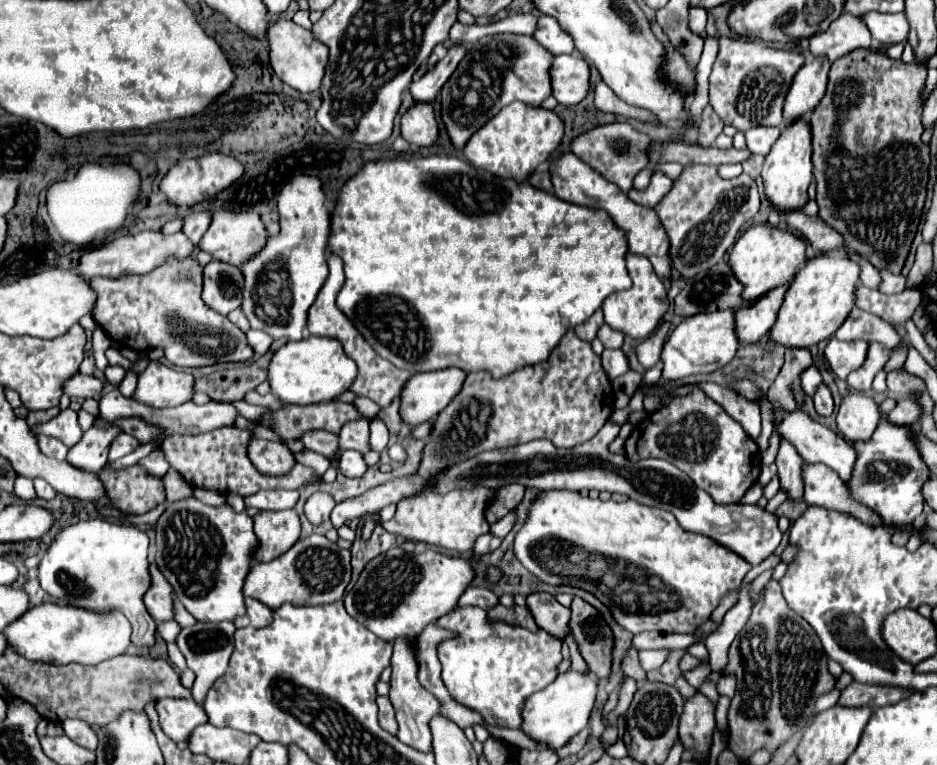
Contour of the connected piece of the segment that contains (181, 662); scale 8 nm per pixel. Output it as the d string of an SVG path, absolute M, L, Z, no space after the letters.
M168 645L168 655L170 655L170 661L172 661L172 665L174 665L176 669L186 669L186 659L184 659L184 655L180 653L178 645Z

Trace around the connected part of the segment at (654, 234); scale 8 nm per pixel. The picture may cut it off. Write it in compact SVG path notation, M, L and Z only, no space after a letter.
M566 153L558 161L554 161L550 165L550 173L552 173L552 183L554 183L554 193L562 201L570 201L570 203L576 203L576 205L588 205L588 207L598 207L598 209L608 211L610 217L616 221L616 225L628 233L630 253L648 257L648 261L652 263L656 275L662 281L672 279L668 235L666 235L664 225L660 225L660 219L656 217L654 209L630 201L626 197L626 193L622 193L616 185L606 181L604 177L600 177L600 173L596 173L590 165L584 165L574 153Z

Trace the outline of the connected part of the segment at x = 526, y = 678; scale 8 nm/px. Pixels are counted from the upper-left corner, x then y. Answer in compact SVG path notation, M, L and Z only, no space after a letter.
M456 607L440 617L436 625L446 631L454 631L456 635L438 643L442 681L452 699L478 711L490 727L522 727L522 709L526 699L558 677L562 641L544 629L532 633L520 625L492 621L480 607Z

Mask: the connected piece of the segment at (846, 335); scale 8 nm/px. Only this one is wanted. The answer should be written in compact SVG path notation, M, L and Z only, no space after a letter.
M858 307L848 315L848 319L842 323L842 327L836 331L834 337L840 341L862 339L868 343L880 343L888 349L892 349L892 347L896 349L902 343L902 339L894 327L890 327L880 317L876 317L868 311L862 311Z

